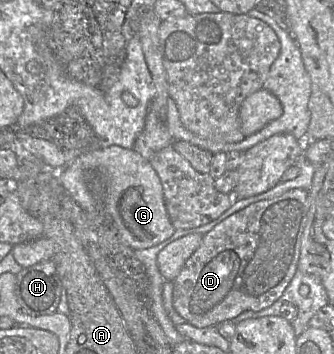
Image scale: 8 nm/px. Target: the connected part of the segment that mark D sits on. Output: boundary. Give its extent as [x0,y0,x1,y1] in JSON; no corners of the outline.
[173,188,309,328]

